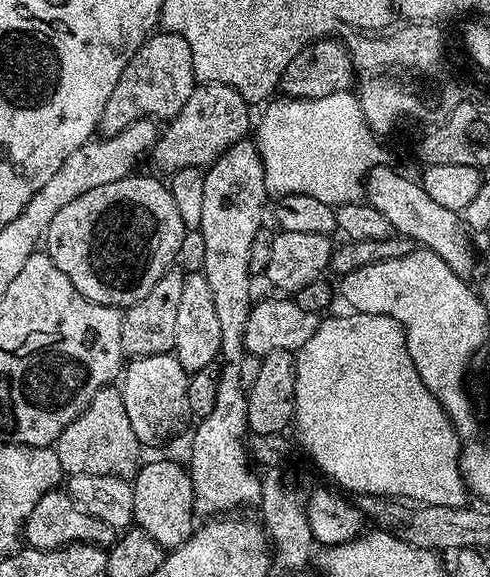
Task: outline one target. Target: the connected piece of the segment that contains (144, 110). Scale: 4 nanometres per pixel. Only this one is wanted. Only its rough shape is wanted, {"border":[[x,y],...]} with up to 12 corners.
{"border":[[155,32],[104,103],[109,135],[169,122],[196,88],[192,51]]}

